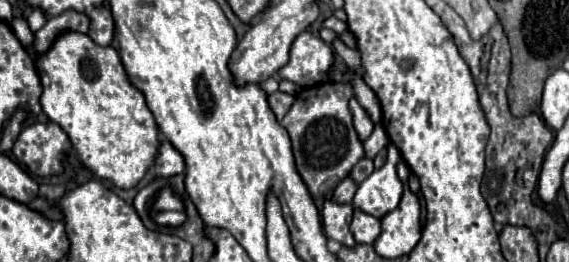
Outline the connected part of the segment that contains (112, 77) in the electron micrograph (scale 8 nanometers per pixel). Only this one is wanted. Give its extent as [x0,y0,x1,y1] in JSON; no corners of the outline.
[37,33,161,187]

